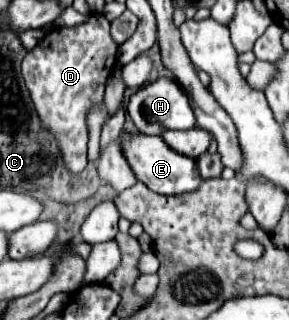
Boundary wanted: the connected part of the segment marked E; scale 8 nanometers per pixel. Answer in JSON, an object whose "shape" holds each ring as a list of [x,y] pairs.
{"shape":[[[121,133],[121,137],[123,137],[125,157],[127,157],[135,177],[141,183],[145,183],[151,191],[161,193],[161,195],[181,195],[181,193],[189,193],[189,191],[197,191],[201,187],[203,177],[195,165],[195,159],[173,151],[171,147],[167,147],[167,143],[161,137],[147,137],[143,133],[137,133],[137,135]]]}

